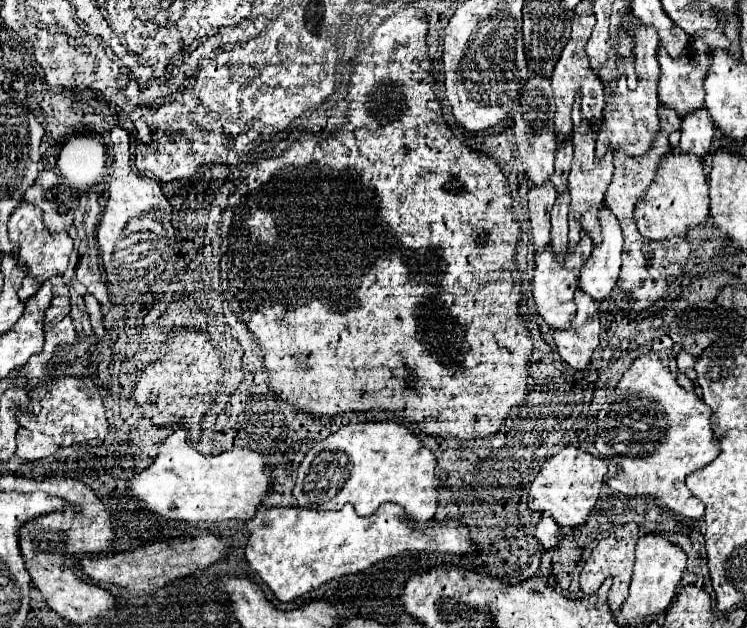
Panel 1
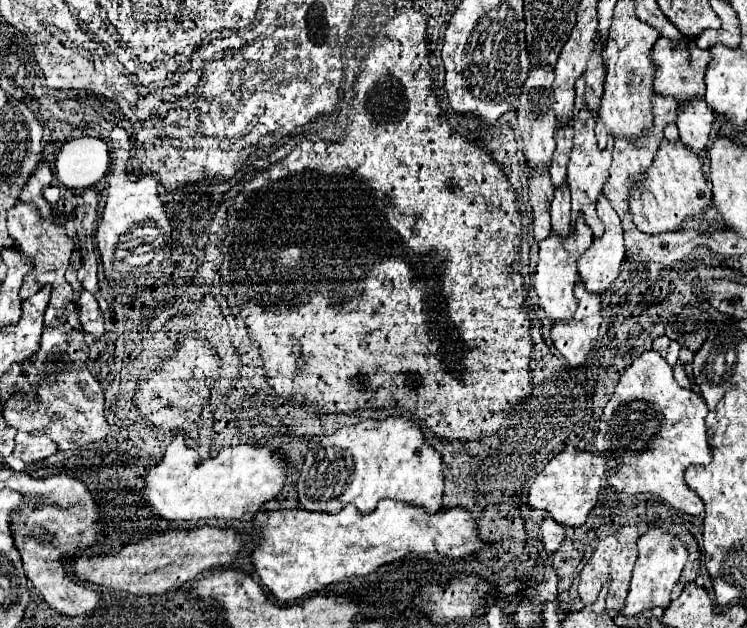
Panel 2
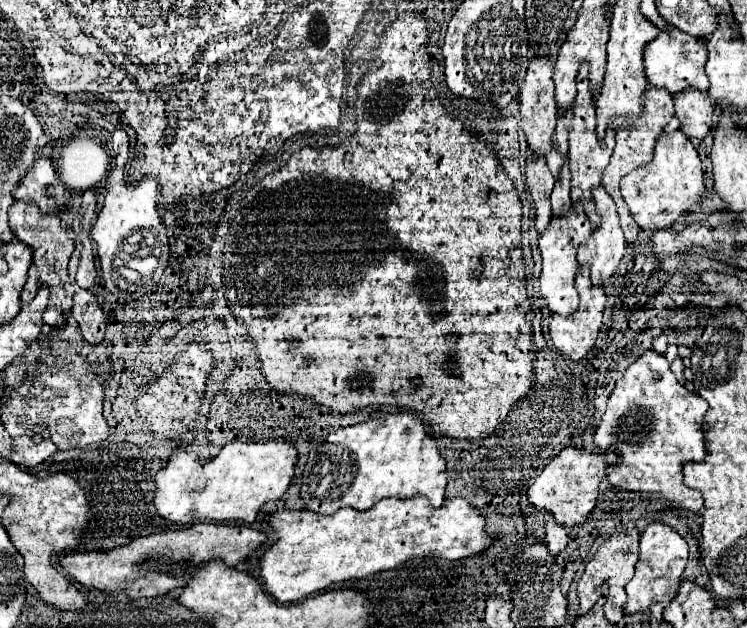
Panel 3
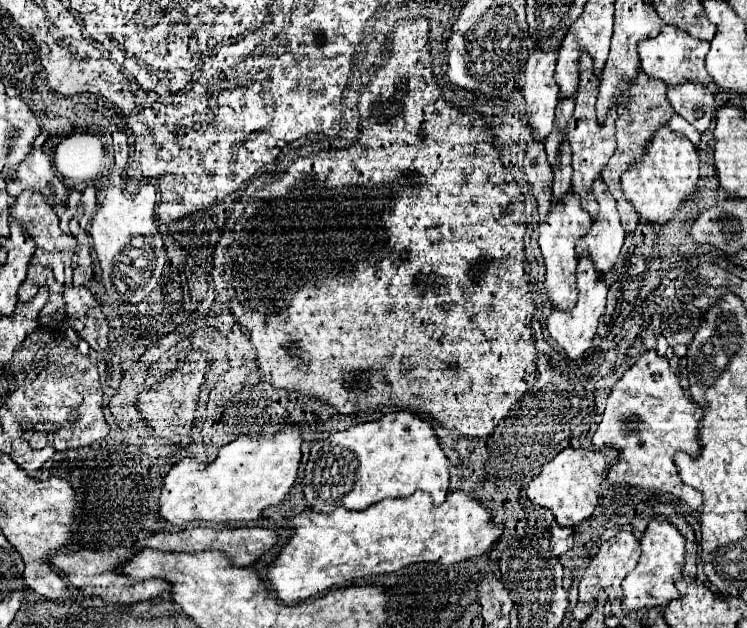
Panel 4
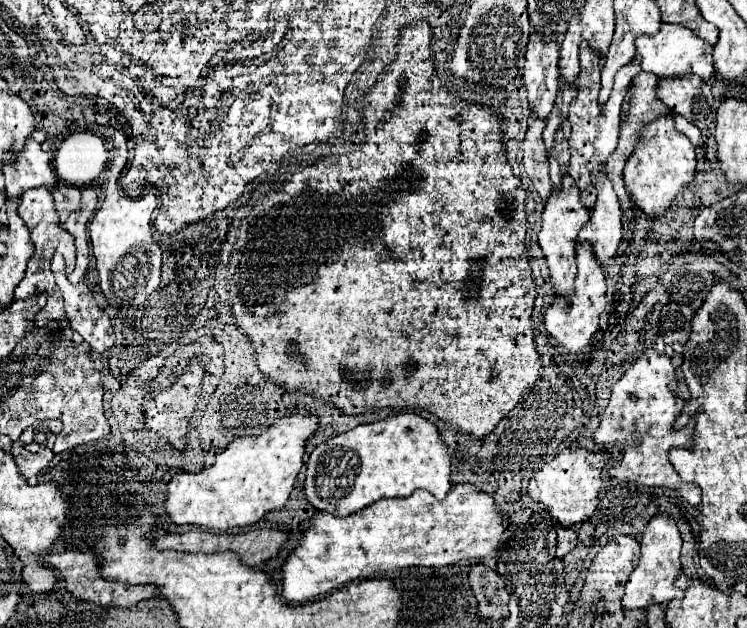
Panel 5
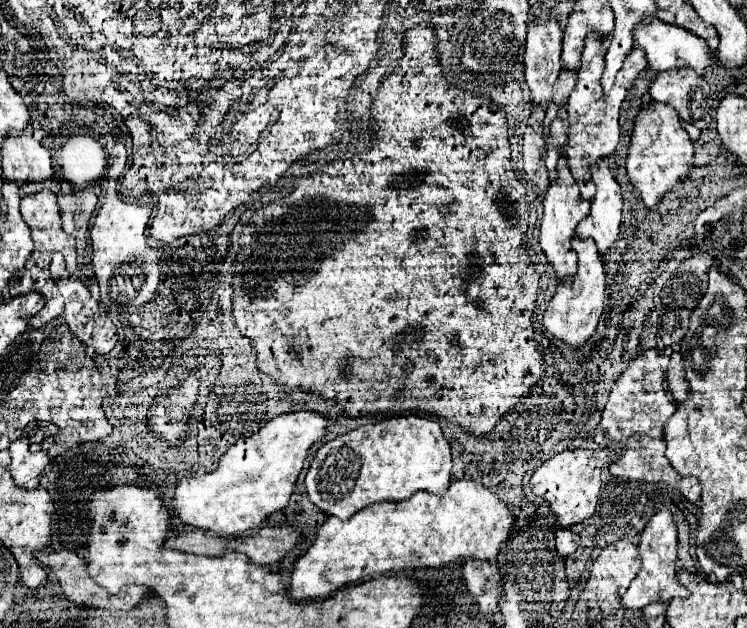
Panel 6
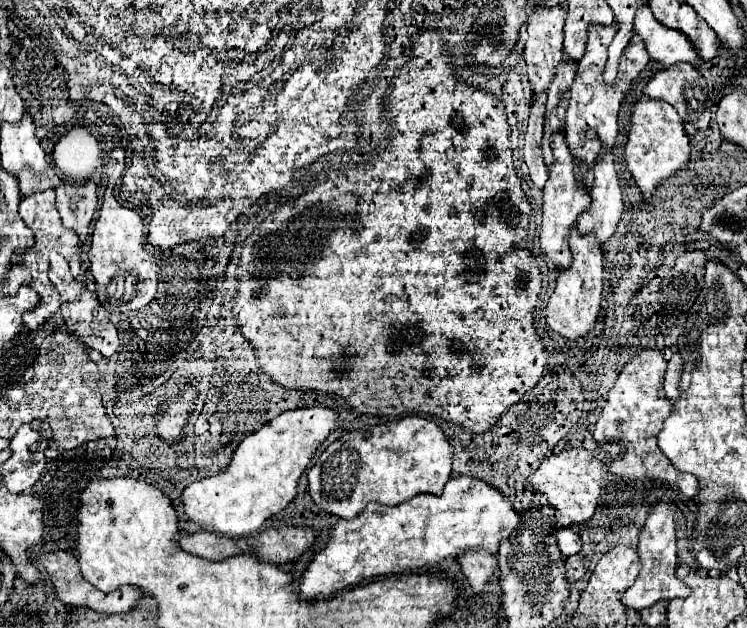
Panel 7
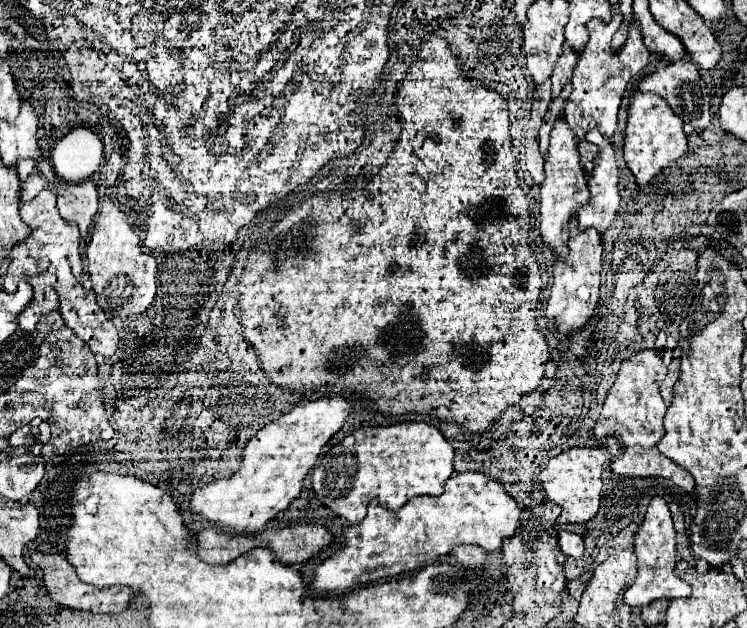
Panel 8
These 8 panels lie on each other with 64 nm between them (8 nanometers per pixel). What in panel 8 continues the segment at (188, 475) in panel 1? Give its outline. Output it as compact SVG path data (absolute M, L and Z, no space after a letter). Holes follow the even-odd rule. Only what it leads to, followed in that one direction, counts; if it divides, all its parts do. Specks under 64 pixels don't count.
M326 396L304 406L296 406L292 412L270 422L246 444L244 460L240 470L226 480L212 482L198 488L192 494L192 512L200 514L222 526L226 532L254 534L274 518L278 512L286 510L294 498L302 492L302 482L310 468L314 468L322 446L344 426L352 404L344 396Z

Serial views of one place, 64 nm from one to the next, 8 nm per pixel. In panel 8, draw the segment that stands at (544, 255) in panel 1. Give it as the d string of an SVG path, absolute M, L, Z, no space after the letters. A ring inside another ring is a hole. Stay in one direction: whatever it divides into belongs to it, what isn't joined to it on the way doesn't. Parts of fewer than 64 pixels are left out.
M564 118L562 122L556 122L550 132L550 148L544 162L544 174L546 178L540 184L540 234L544 242L554 250L554 254L564 258L568 254L568 222L590 198L586 174L580 166L580 156L576 150L576 134L568 128Z

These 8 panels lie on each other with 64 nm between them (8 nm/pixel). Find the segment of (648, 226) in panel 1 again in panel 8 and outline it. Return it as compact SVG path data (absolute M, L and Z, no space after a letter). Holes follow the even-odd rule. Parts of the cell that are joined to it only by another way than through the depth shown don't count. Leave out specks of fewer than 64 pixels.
M634 92L628 104L628 124L624 130L624 160L632 170L638 186L646 186L662 168L676 162L688 152L686 134L682 130L682 120L676 118L672 108L664 98L648 92ZM646 154L646 166L644 166Z

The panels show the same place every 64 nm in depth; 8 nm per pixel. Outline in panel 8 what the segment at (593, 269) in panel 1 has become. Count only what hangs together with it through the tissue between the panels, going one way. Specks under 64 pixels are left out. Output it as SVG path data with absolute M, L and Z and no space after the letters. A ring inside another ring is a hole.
M594 128L586 134L586 140L598 144L598 156L594 160L592 174L588 174L590 200L578 212L578 228L596 228L602 234L612 224L620 204L618 168L614 160L614 148L608 138Z

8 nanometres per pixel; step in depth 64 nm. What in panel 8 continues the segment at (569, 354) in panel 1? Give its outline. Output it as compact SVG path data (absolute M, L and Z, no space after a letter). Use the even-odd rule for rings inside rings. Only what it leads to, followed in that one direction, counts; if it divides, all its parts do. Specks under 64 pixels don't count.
M572 216L570 224L570 240L568 240L568 256L564 260L554 260L554 282L550 288L548 300L548 318L556 322L559 332L570 334L576 328L582 328L590 318L598 304L598 288L600 288L600 270L602 270L602 244L596 228L578 230L576 218Z

